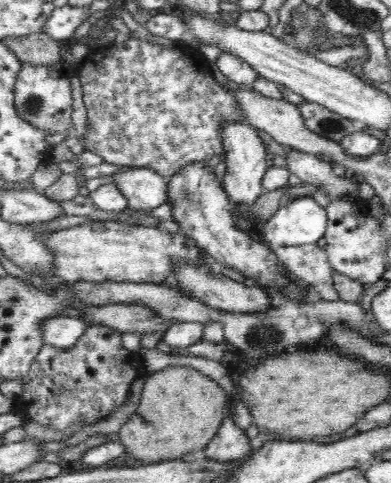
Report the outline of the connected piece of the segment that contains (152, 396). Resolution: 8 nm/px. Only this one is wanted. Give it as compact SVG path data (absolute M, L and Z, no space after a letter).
M172 364L145 375L140 403L135 413L148 424L146 428L122 425L119 438L125 444L125 457L135 465L152 465L181 460L188 452L201 453L216 436L230 399L214 379L194 367Z

